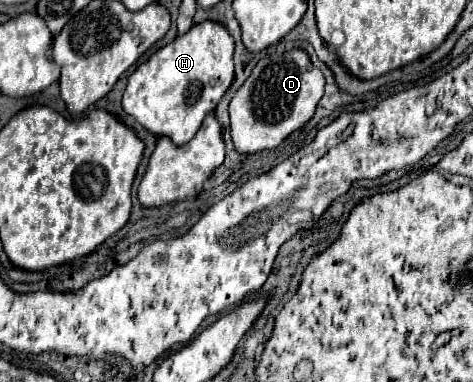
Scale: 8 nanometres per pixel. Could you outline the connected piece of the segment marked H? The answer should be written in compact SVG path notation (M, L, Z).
M205 21L193 25L185 35L175 37L169 45L155 51L149 61L141 63L127 79L127 87L123 91L123 109L127 115L135 117L149 133L157 137L169 137L175 145L183 145L199 131L203 117L211 113L229 85L233 83L233 37L229 31L217 21Z

